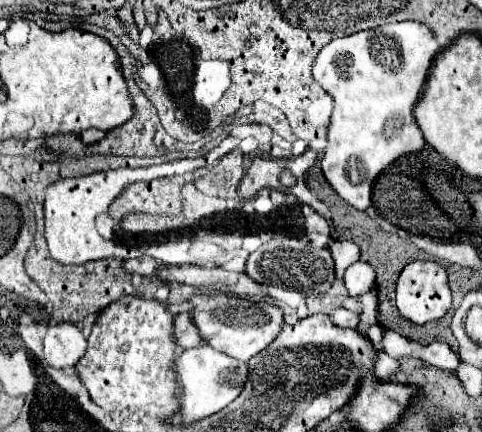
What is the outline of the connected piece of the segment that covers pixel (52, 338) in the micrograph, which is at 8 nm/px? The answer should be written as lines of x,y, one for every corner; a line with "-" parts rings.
57,323
45,335
45,361
51,367
75,367
87,351
87,339
75,323

